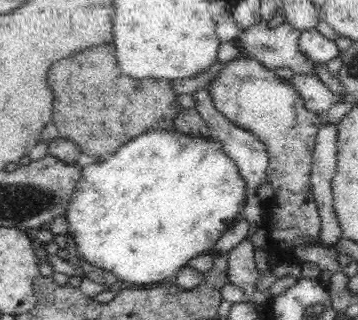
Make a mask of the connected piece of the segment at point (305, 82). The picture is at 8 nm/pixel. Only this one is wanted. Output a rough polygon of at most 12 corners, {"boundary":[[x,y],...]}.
{"boundary":[[294,74],[290,82],[307,110],[320,115],[337,102],[315,74]]}

